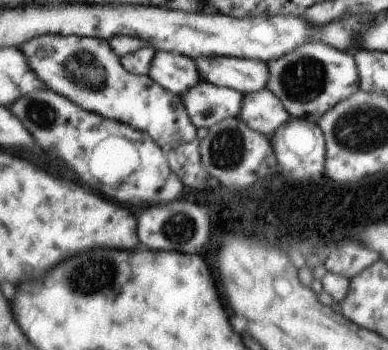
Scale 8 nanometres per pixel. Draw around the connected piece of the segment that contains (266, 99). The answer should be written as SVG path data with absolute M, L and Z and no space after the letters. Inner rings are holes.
M263 87L260 91L249 93L244 100L240 117L254 130L263 133L268 140L290 116L285 112L281 101Z

